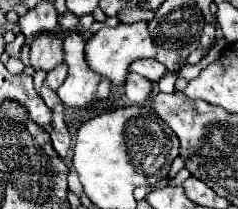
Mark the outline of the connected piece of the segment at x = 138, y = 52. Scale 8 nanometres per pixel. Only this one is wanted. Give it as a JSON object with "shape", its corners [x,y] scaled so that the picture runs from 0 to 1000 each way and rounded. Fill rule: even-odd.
{"shape":[[[571,105],[571,115],[496,115],[487,134],[462,134],[462,124],[429,124],[412,163],[387,172],[387,191],[361,201],[361,297],[370,297],[370,325],[437,373],[462,383],[471,402],[471,431],[496,431],[529,402],[529,373],[538,373],[538,316],[580,287],[580,278],[605,278],[605,268],[630,268],[647,278],[655,239],[647,239],[647,211],[639,211],[639,182],[622,163],[622,134],[613,134],[613,105]]]}

